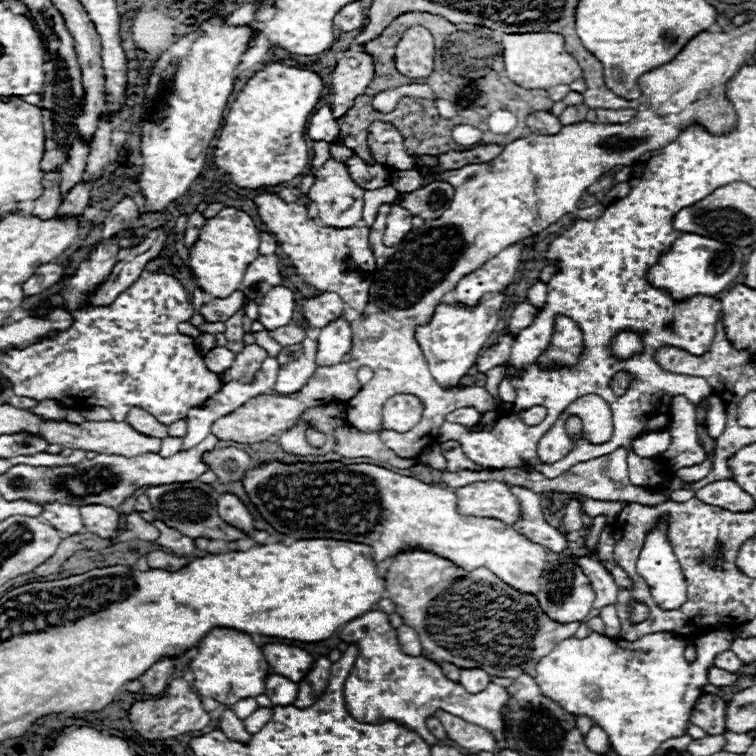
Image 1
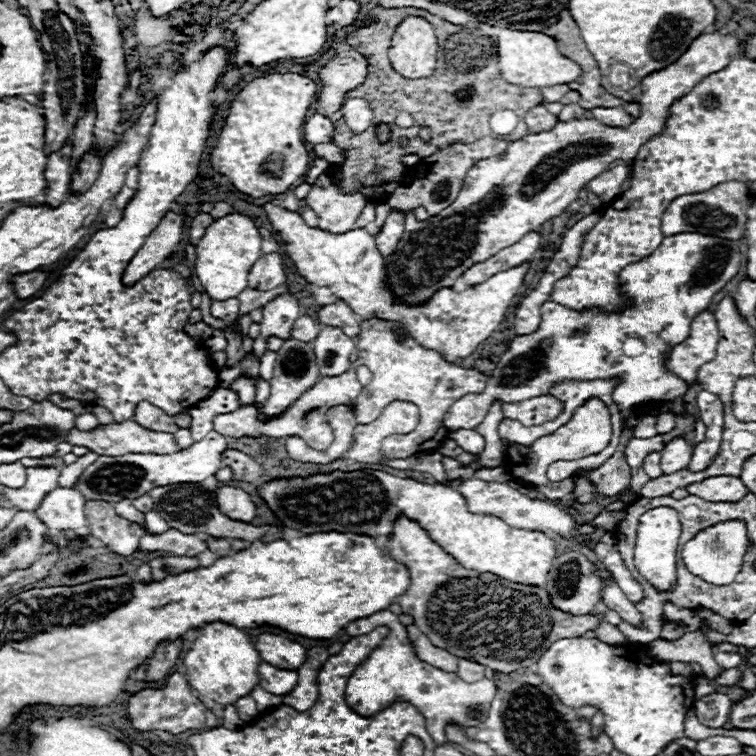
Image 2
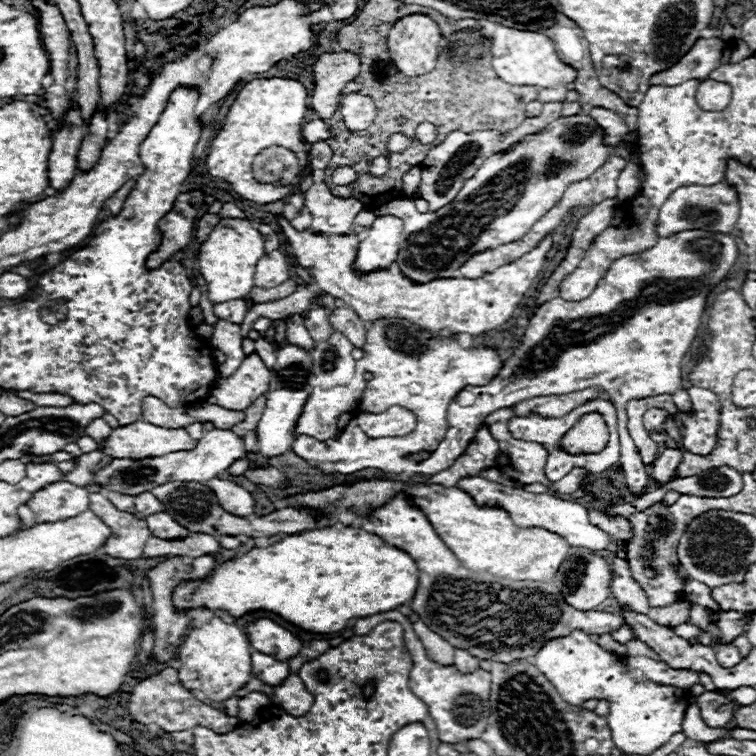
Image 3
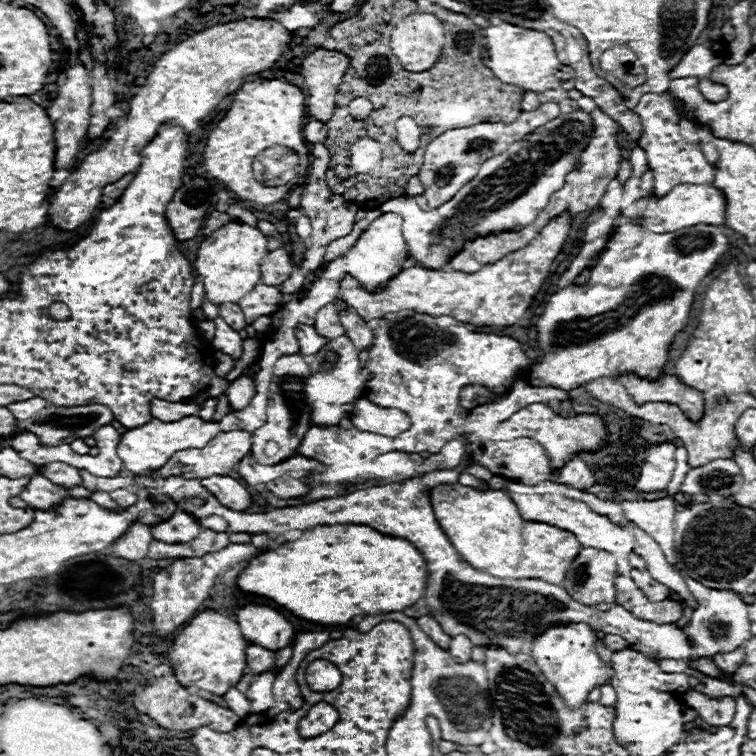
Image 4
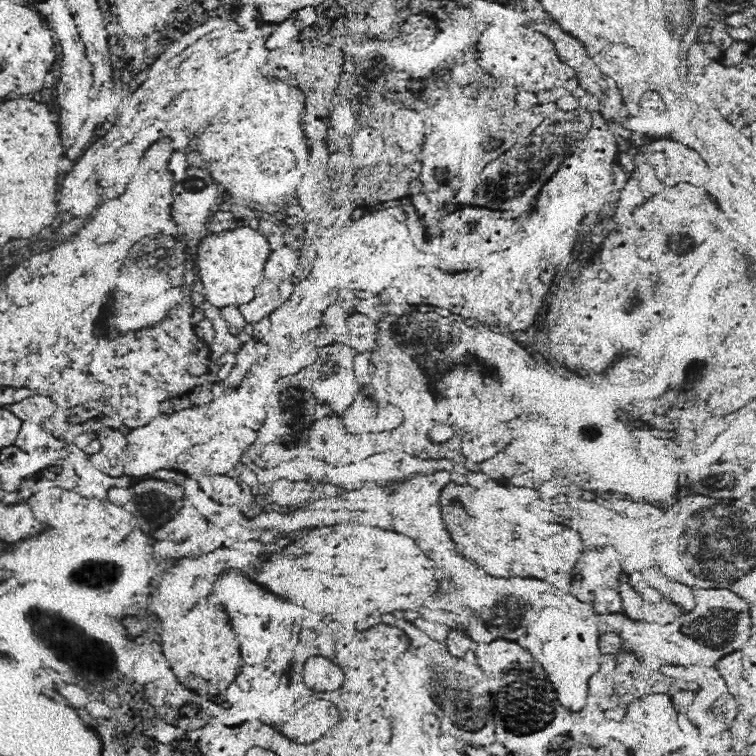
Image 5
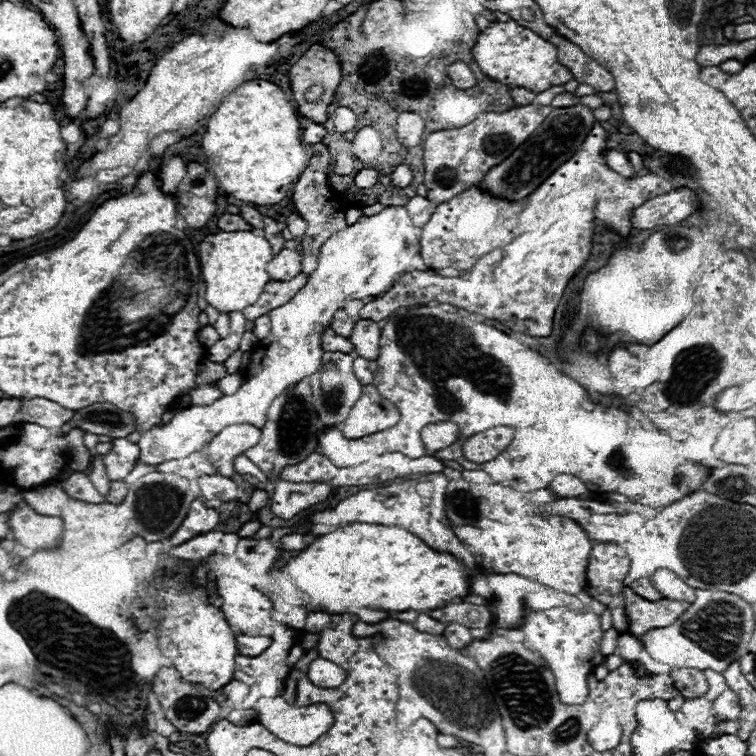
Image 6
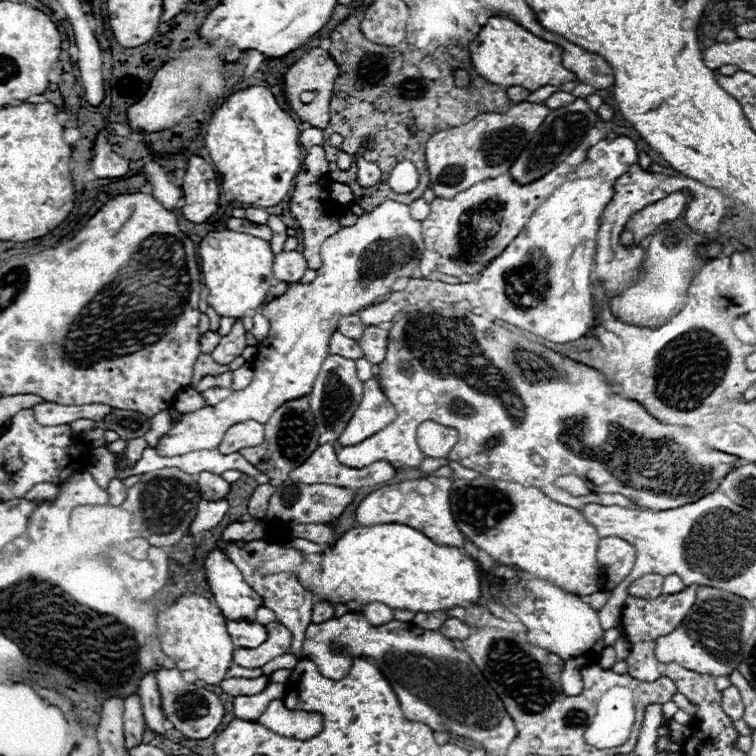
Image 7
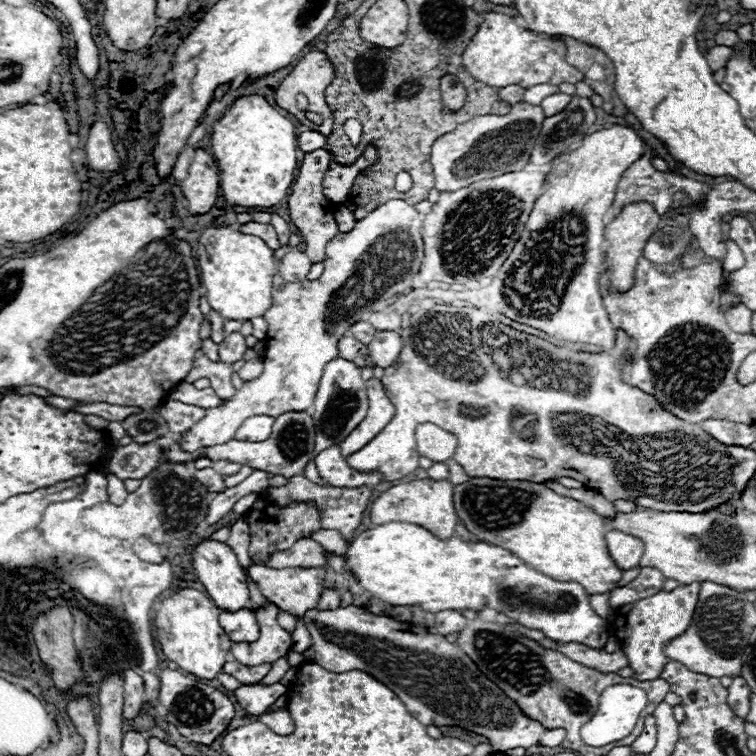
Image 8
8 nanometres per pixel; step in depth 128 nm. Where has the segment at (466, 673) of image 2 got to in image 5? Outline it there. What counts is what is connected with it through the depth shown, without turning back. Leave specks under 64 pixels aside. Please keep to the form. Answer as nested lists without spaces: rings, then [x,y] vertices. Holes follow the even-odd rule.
[[[450,628],[450,632],[448,632],[444,642],[446,642],[450,654],[454,654],[454,656],[462,656],[468,650],[476,648],[476,642],[464,630],[460,630],[460,628]]]

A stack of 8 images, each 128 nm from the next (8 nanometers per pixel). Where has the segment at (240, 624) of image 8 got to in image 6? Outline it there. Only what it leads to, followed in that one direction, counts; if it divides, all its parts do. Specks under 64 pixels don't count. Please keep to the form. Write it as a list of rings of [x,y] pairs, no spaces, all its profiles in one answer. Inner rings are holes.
[[[236,634],[236,644],[240,654],[244,656],[258,656],[270,646],[268,636],[246,636],[246,634]]]

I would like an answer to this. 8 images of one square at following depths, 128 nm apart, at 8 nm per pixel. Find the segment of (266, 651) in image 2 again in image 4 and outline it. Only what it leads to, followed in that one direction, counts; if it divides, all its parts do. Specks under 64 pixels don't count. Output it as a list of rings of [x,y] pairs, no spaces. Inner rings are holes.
[[[250,602],[238,606],[234,616],[248,642],[264,644],[264,648],[272,648],[274,652],[288,646],[290,638],[294,636],[294,628],[284,614],[266,604]]]

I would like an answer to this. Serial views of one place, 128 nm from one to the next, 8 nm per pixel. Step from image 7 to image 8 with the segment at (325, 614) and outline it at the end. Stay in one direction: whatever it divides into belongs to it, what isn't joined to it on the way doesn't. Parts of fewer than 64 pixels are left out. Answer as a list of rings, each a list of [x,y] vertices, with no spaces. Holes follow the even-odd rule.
[[[326,588],[326,590],[322,592],[320,600],[318,600],[318,608],[320,608],[320,610],[324,610],[324,608],[334,610],[334,608],[338,608],[338,606],[340,606],[340,590],[336,590],[336,588]]]

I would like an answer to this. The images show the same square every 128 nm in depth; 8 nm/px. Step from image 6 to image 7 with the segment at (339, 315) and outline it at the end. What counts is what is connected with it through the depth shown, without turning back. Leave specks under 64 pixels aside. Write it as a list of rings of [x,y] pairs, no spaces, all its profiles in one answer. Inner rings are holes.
[[[344,316],[340,320],[340,326],[338,326],[338,330],[352,340],[360,340],[360,336],[364,334],[364,328],[366,326],[362,324],[362,320],[358,316]]]

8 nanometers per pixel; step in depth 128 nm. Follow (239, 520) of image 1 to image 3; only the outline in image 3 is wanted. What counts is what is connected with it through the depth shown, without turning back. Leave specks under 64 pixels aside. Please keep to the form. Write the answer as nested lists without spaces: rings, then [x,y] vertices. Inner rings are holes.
[[[212,478],[206,484],[216,494],[218,502],[224,510],[228,510],[236,516],[250,516],[254,512],[254,498],[242,486],[230,482],[230,480],[220,480],[220,478]]]

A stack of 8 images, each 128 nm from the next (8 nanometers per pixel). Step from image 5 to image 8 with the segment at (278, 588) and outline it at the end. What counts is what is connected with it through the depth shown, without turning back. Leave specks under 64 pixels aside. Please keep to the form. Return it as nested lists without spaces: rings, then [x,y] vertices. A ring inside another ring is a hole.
[[[390,522],[358,534],[348,546],[346,566],[372,598],[390,606],[416,604],[434,614],[444,608],[494,608],[556,642],[604,648],[608,638],[606,622],[592,610],[590,596],[580,584],[544,576],[506,548],[482,540],[466,542],[458,536],[440,540],[422,526]]]

